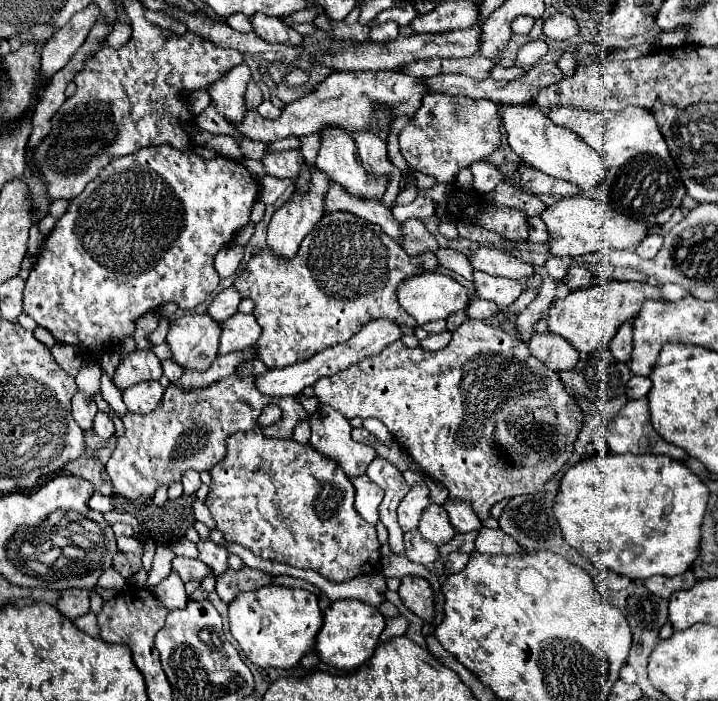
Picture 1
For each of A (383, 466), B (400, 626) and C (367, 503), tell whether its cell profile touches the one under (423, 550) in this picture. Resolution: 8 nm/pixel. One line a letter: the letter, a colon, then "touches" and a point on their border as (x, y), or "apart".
A: touches (403, 543)
B: apart
C: apart

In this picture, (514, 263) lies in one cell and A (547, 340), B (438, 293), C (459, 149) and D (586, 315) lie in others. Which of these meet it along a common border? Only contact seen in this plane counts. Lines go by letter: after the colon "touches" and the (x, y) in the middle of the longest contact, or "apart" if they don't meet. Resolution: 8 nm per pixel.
A: apart
B: apart
C: apart
D: apart

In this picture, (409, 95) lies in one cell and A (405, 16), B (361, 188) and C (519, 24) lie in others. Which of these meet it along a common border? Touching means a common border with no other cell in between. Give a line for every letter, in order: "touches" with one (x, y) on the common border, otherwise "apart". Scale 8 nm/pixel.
A: apart
B: touches (332, 126)
C: apart

